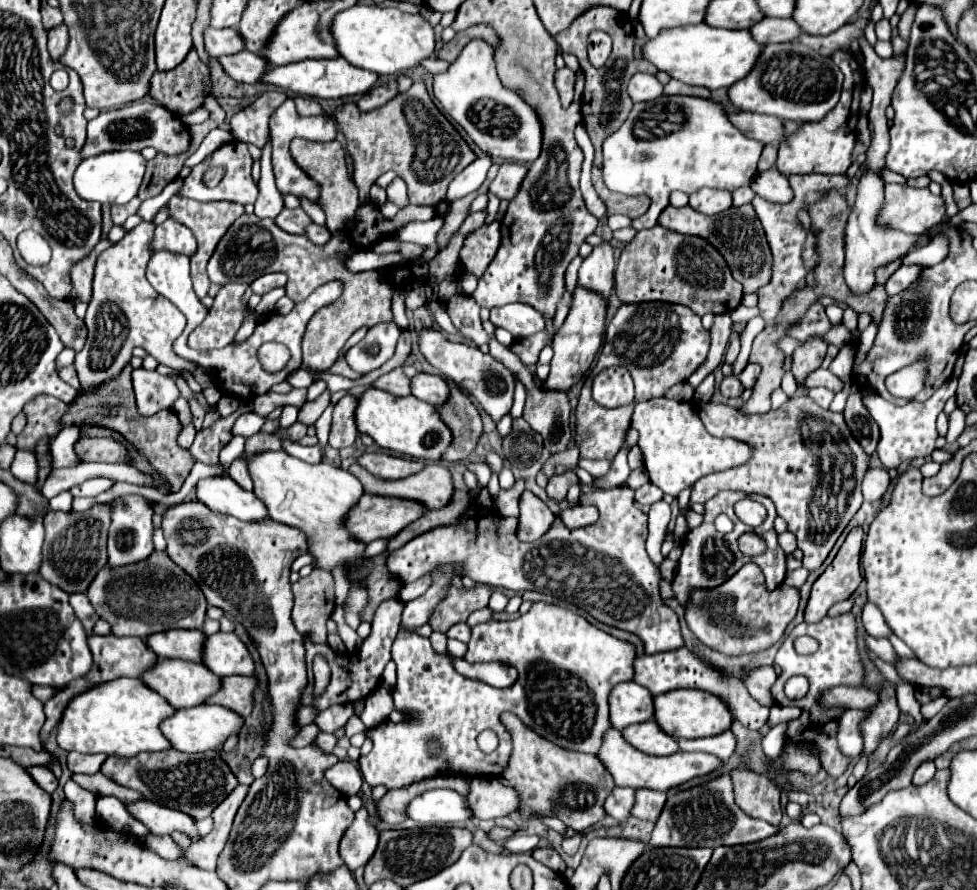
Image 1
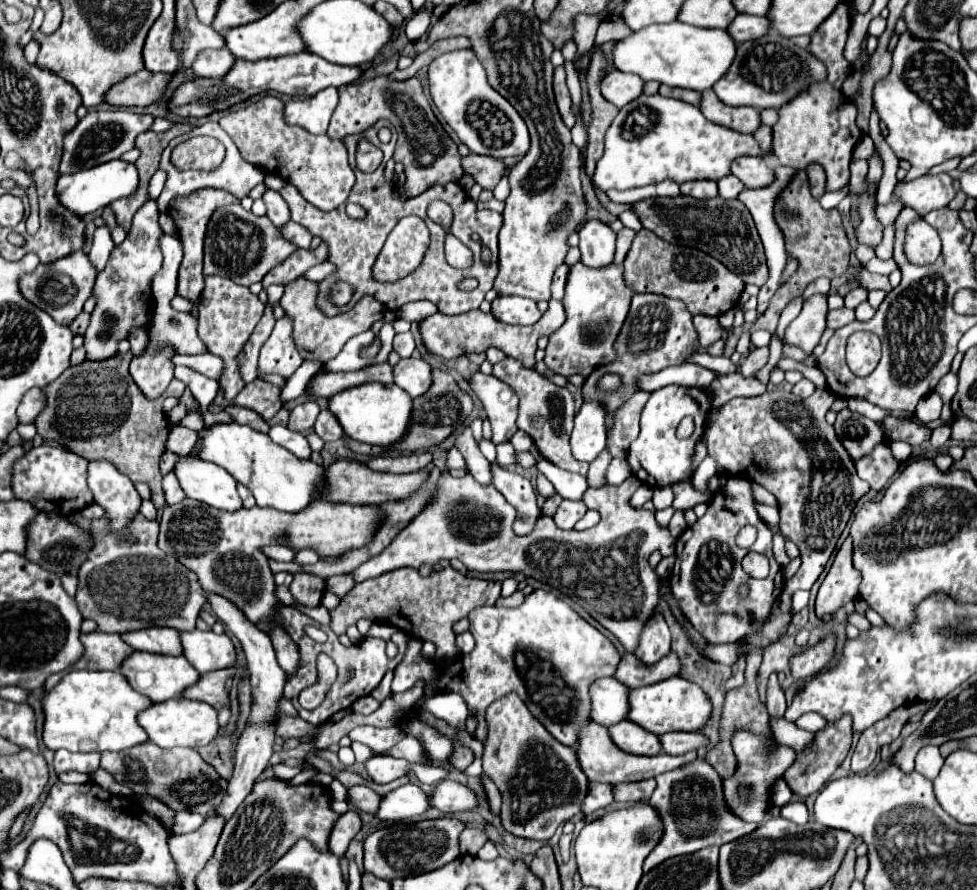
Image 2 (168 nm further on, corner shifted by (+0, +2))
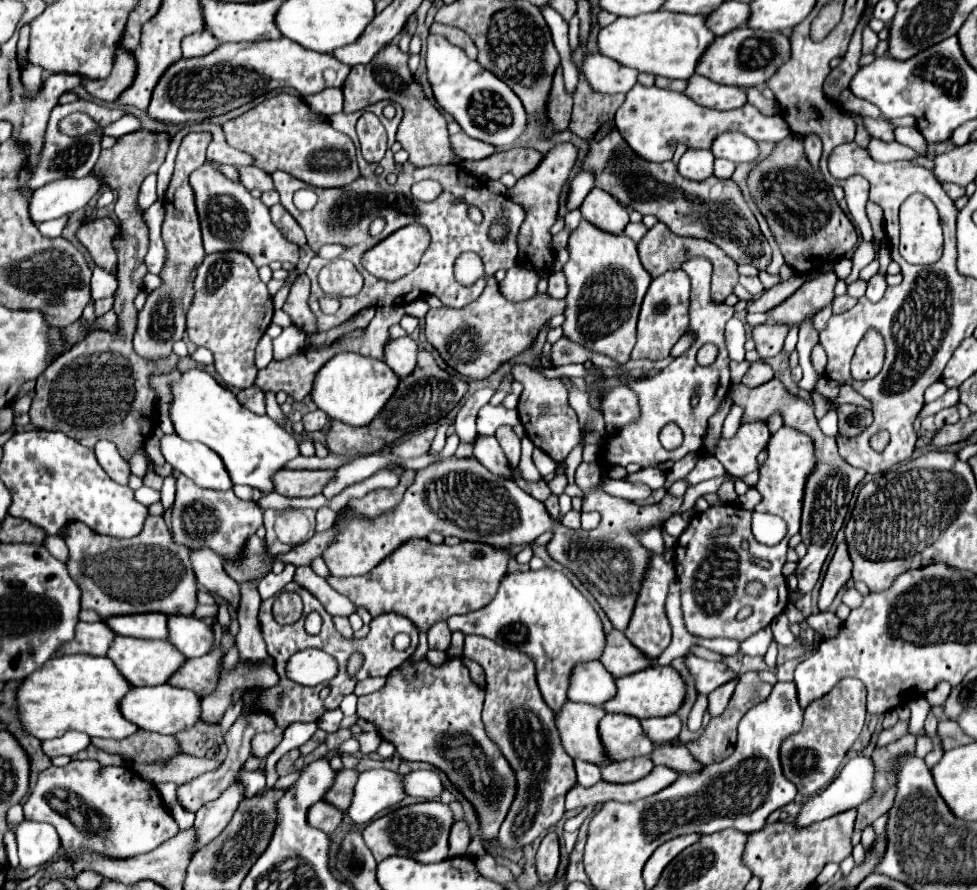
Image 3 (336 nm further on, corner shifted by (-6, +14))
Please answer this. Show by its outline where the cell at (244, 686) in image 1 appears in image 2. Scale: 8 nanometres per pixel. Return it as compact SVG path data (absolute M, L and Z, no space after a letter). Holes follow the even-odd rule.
M230 668L202 674L200 680L192 688L188 688L182 696L190 698L190 700L206 702L206 704L214 706L216 710L230 708L230 694L226 690L226 680L232 676L234 676L234 672Z

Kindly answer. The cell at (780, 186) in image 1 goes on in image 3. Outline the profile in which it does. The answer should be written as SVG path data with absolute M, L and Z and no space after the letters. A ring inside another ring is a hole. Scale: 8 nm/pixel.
M724 132L712 142L712 154L732 162L750 162L758 156L758 146L752 138L740 132Z

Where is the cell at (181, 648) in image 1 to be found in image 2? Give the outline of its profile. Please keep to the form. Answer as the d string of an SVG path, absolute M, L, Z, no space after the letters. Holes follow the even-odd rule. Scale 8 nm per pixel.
M146 628L142 632L128 632L122 634L122 640L126 640L126 644L130 644L134 650L168 654L168 656L182 654L180 632L174 628Z

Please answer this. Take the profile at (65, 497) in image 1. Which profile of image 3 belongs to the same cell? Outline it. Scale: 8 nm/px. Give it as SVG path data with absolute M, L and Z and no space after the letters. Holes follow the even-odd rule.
M142 486L142 490L136 490L134 494L136 494L136 498L138 498L142 504L146 504L146 506L150 506L150 504L154 504L154 502L160 500L160 492L156 492L156 490L152 490L152 488L146 488L146 486Z

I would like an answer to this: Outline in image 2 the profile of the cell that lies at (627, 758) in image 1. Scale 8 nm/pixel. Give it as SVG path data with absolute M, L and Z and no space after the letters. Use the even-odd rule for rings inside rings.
M588 724L582 734L580 734L580 742L578 742L578 760L582 770L586 772L586 776L592 782L608 782L608 784L620 784L620 782L636 782L636 780L648 780L648 778L656 778L658 774L664 774L668 770L680 768L682 764L694 762L696 760L696 752L686 752L680 756L670 756L670 754L656 754L656 756L634 756L628 752L622 752L614 742L610 742L610 734L606 726L600 724Z

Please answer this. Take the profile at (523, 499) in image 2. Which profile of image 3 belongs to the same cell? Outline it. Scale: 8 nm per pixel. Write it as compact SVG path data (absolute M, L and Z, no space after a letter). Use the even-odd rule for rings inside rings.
M478 434L476 436L476 444L472 444L472 446L474 446L474 456L490 472L494 472L494 474L498 474L502 478L512 480L514 472L510 470L508 460L506 460L506 456L504 456L504 452L502 452L502 448L500 448L500 444L498 444L498 440L494 436L480 436Z

